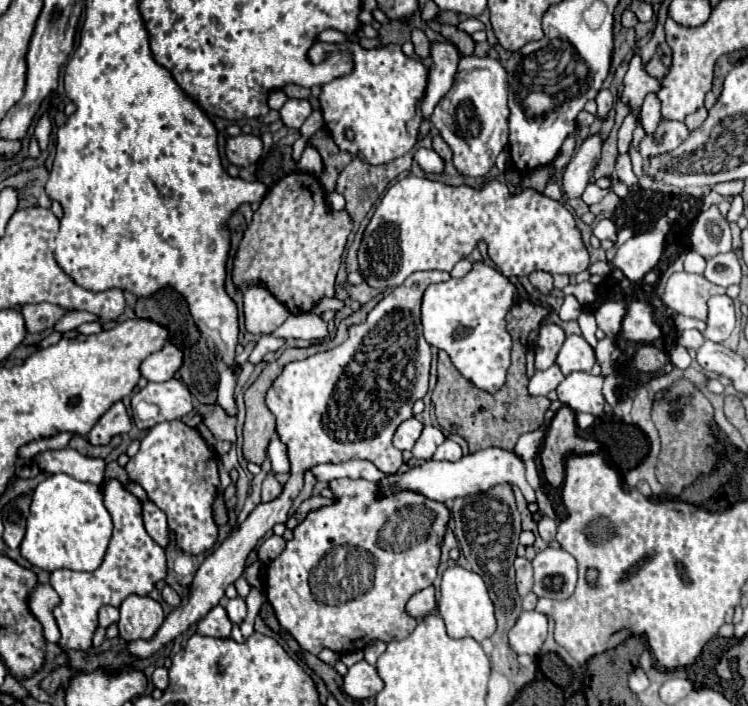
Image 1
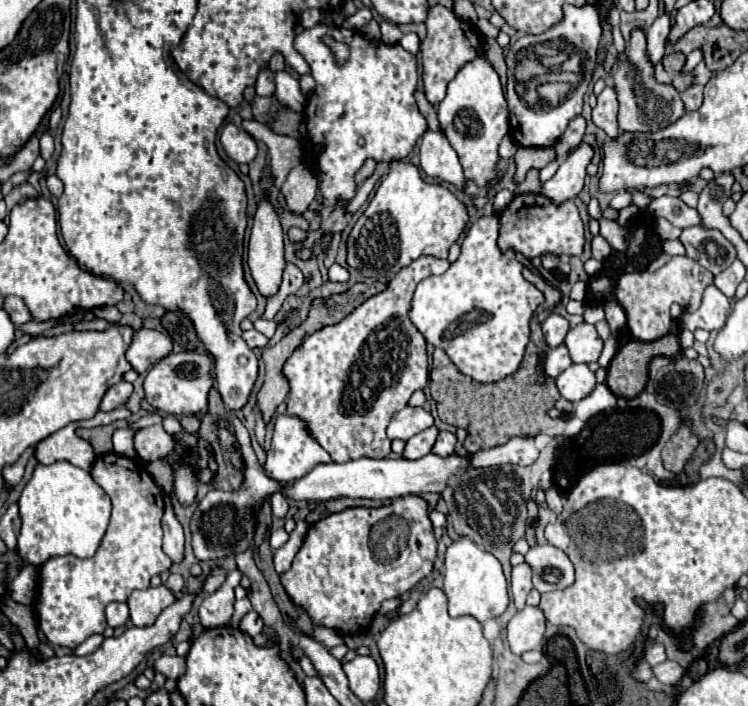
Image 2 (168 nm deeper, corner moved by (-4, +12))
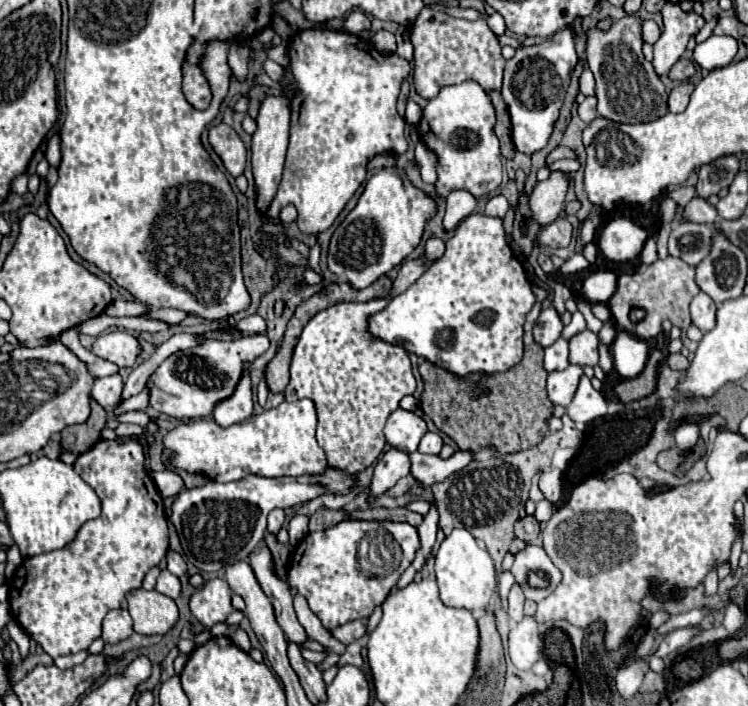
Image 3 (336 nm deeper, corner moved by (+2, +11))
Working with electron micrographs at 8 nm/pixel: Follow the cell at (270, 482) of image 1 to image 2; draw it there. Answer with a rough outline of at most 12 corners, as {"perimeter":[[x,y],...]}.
{"perimeter":[[273,494],[271,508],[277,518],[289,510],[283,494]]}

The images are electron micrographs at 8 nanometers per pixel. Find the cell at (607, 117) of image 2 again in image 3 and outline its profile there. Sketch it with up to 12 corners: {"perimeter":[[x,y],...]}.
{"perimeter":[[597,97],[579,105],[579,117],[591,123],[597,117]]}

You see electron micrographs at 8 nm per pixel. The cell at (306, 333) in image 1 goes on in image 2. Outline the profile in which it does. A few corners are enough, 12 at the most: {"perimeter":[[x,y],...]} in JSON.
{"perimeter":[[257,318],[253,322],[255,330],[267,338],[275,334],[275,320]]}

